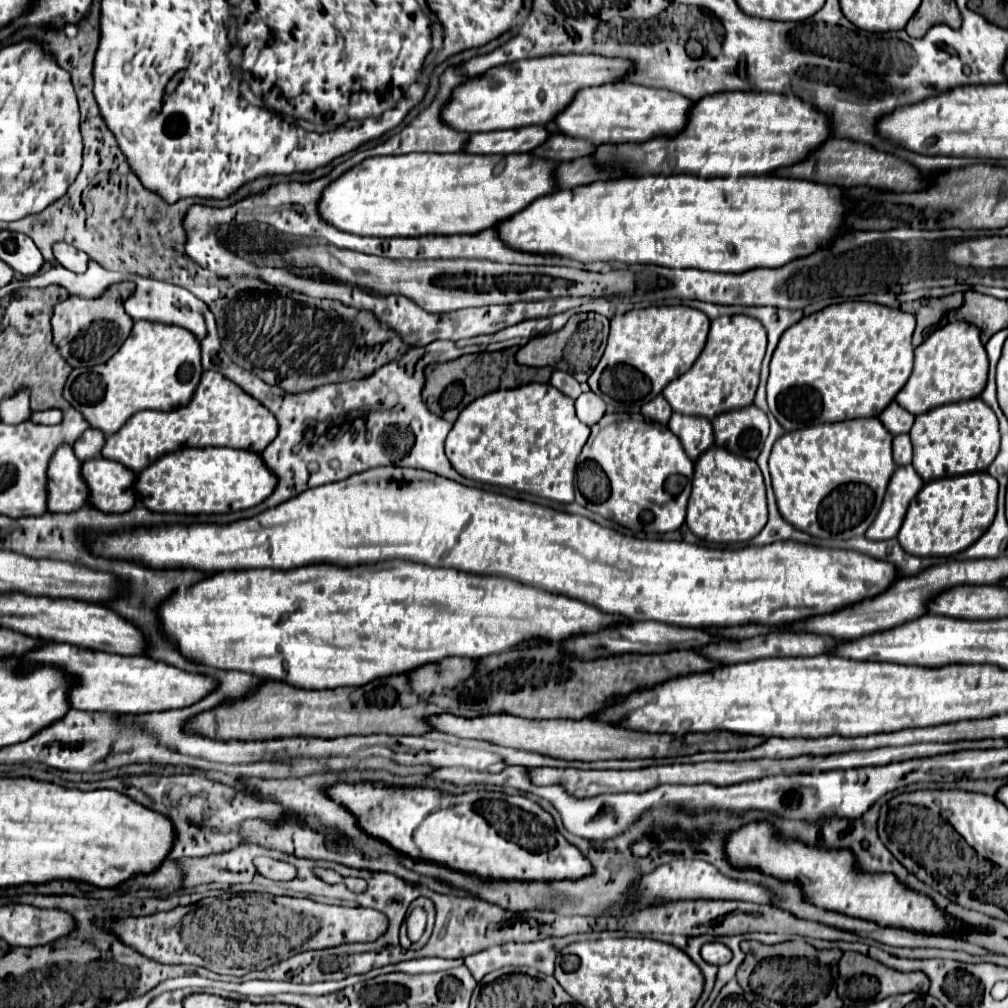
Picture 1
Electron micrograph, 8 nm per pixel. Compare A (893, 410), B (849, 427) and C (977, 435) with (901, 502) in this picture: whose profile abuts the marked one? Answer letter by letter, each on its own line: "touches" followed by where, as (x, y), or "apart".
A: apart
B: touches (882, 500)
C: touches (917, 473)

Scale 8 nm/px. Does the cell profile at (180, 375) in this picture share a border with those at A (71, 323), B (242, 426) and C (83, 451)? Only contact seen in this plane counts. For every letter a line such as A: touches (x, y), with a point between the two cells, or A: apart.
A: touches (110, 356)
B: touches (158, 410)
C: touches (99, 430)

